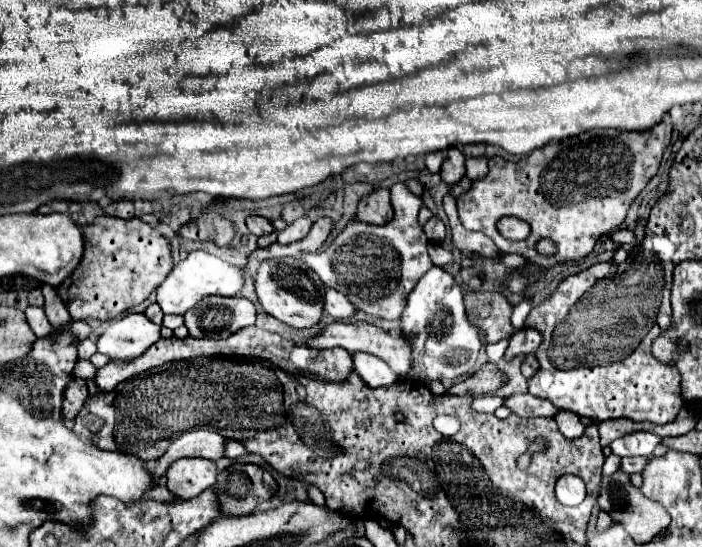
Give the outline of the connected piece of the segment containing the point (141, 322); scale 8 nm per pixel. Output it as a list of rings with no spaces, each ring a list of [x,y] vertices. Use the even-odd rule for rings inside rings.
[[[127,314],[121,320],[113,320],[97,340],[97,352],[111,360],[133,360],[159,340],[161,326],[145,318],[145,314]]]

